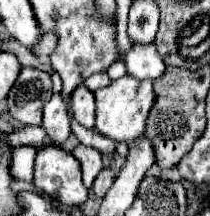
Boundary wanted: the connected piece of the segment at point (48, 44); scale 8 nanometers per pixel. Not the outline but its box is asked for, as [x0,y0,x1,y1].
[36,32,58,56]

